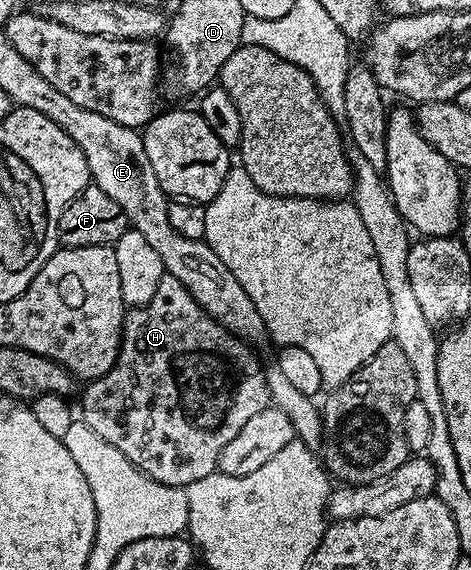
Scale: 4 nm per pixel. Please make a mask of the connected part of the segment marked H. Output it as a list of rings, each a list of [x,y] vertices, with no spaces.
[[[163,274],[160,278],[160,286],[156,286],[156,294],[152,294],[152,302],[143,304],[141,308],[130,308],[125,313],[122,322],[122,345],[116,362],[112,370],[108,370],[108,374],[89,381],[83,387],[86,389],[82,392],[80,419],[88,426],[92,426],[92,430],[96,430],[96,434],[100,434],[104,442],[112,442],[112,446],[116,446],[116,450],[120,450],[120,454],[124,454],[124,458],[128,458],[128,462],[135,464],[148,478],[168,486],[185,488],[187,484],[196,482],[200,478],[208,478],[213,474],[218,466],[220,450],[224,450],[224,446],[228,446],[228,442],[232,442],[232,438],[240,434],[241,428],[255,414],[260,414],[260,410],[271,407],[266,370],[263,361],[258,361],[257,355],[259,356],[259,353],[251,345],[246,344],[240,337],[232,335],[228,329],[214,321],[199,306],[196,298],[192,298],[192,294],[188,294],[188,290],[184,290],[184,286],[176,282],[176,278]]]

